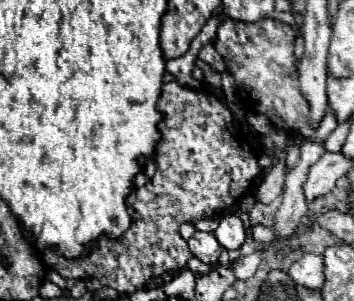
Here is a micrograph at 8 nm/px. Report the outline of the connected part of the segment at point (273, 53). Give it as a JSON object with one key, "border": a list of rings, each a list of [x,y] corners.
{"border":[[[263,18],[257,22],[227,20],[217,28],[215,48],[223,56],[227,72],[235,78],[237,86],[249,94],[253,108],[259,114],[265,114],[273,126],[283,128],[287,134],[301,134],[307,140],[325,142],[327,136],[337,128],[335,112],[331,112],[329,106],[327,116],[323,116],[323,120],[319,122],[319,128],[311,128],[307,100],[299,88],[293,42],[295,42],[293,28],[279,20],[271,18]]]}

